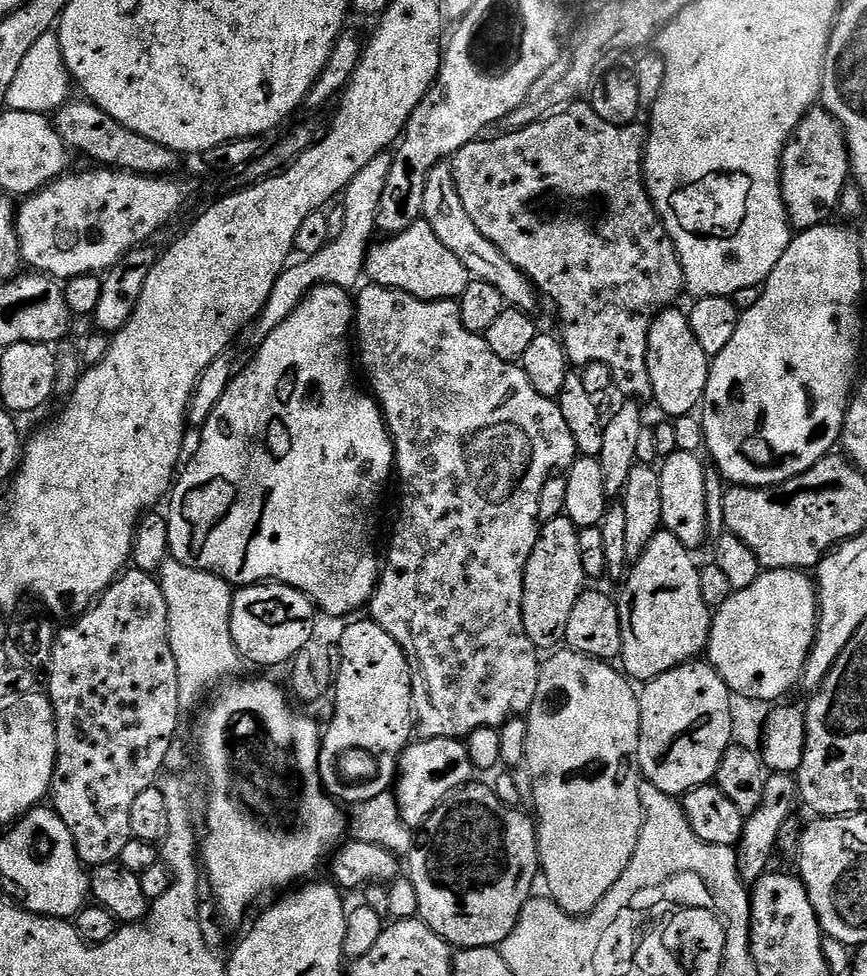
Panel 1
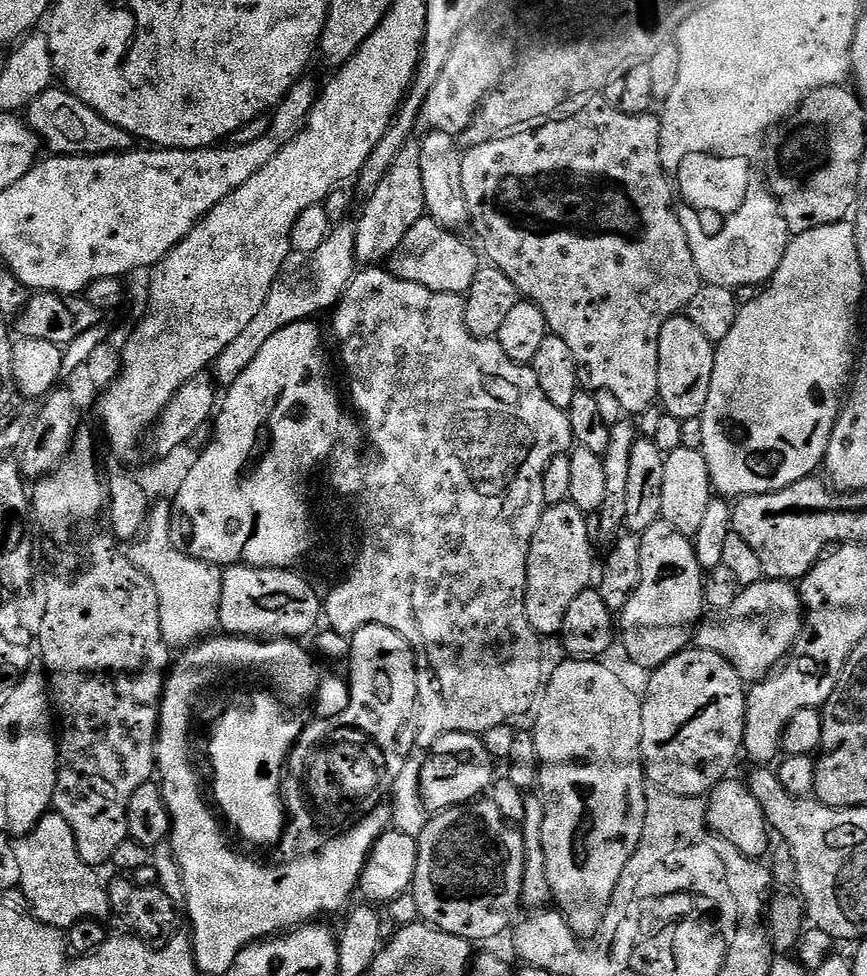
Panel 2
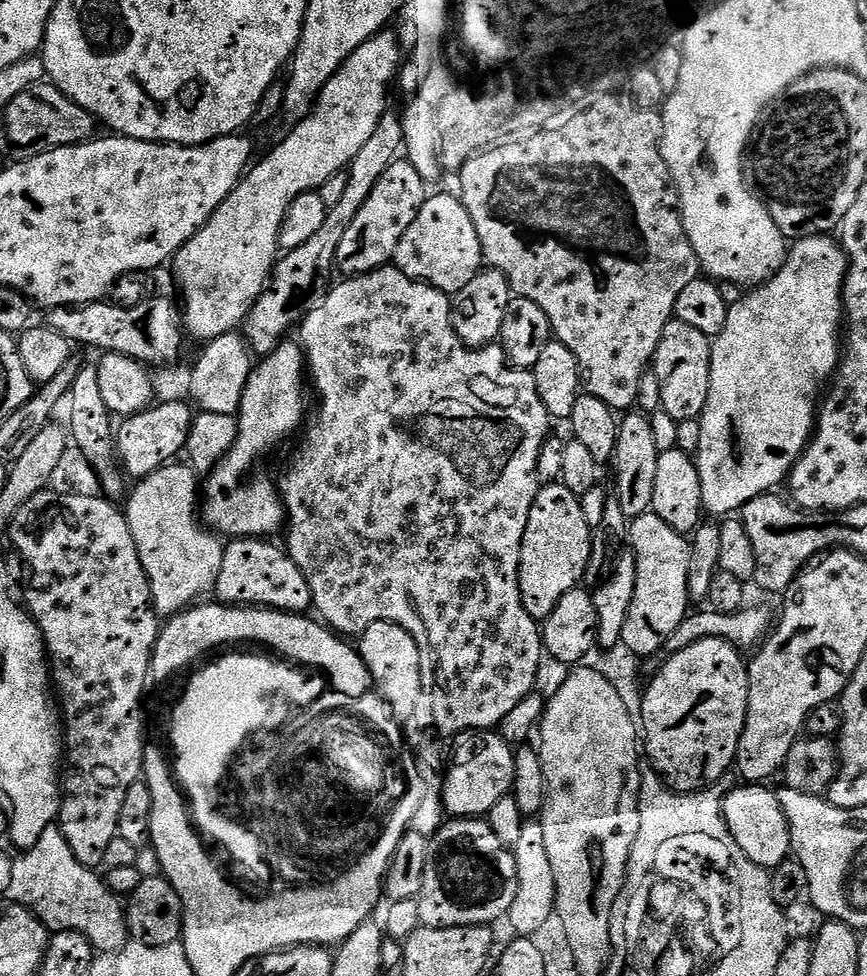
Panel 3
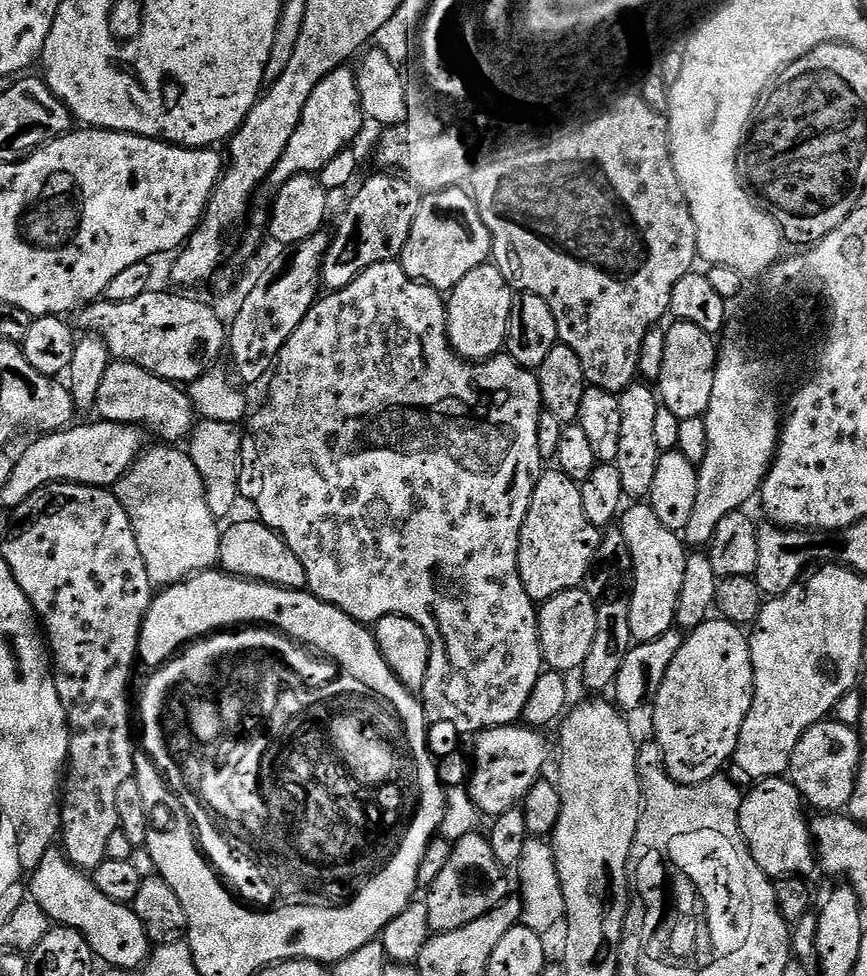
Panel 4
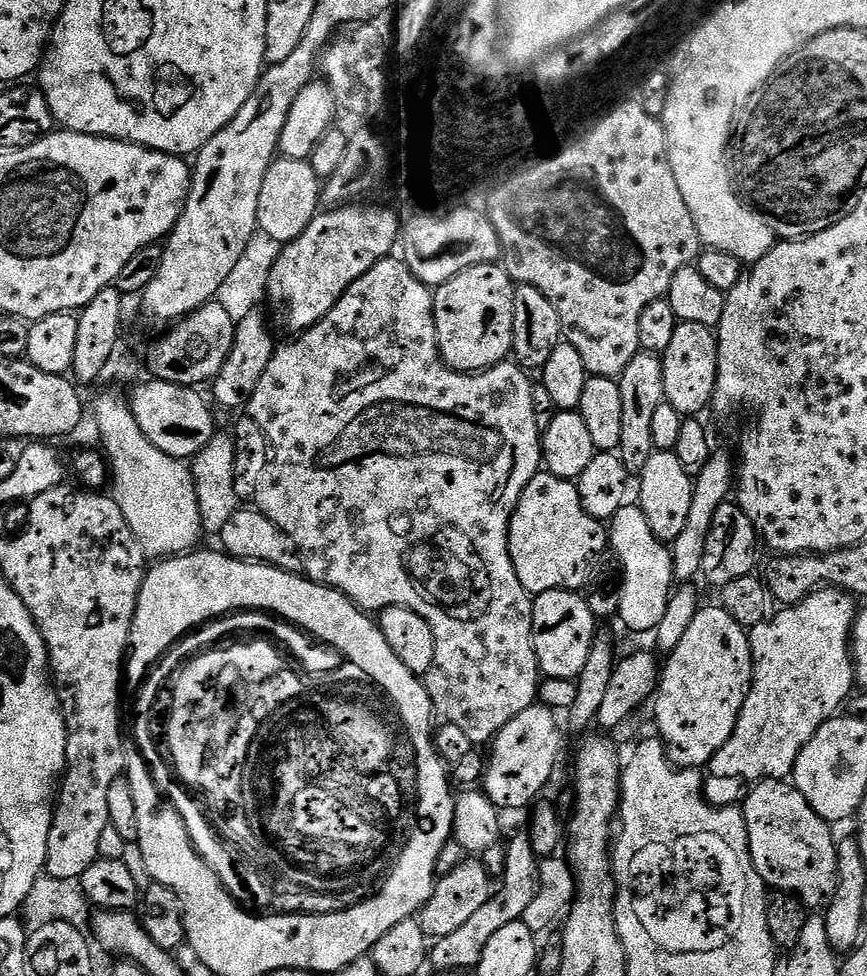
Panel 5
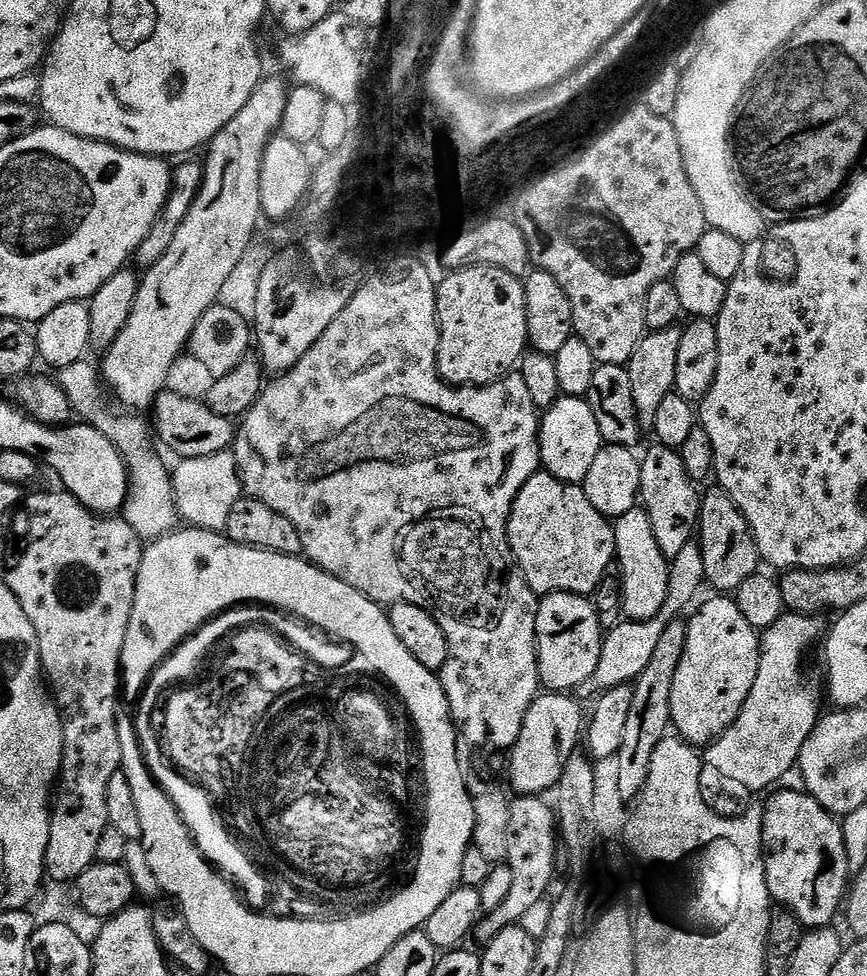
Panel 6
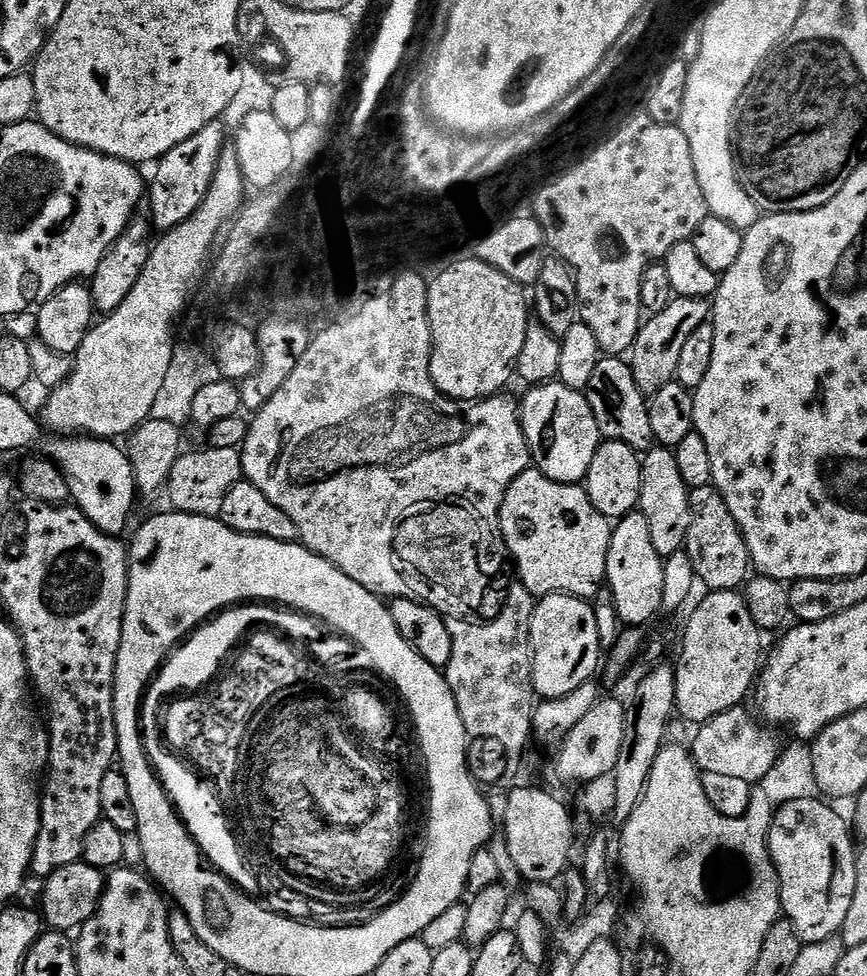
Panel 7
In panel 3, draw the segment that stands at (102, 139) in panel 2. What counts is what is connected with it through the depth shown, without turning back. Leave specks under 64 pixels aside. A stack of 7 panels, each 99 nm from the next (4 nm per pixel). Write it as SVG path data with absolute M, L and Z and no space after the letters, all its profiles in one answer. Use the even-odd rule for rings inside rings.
M51 82L35 84L10 102L10 106L2 113L4 128L8 131L8 140L24 154L40 156L55 148L65 148L71 144L84 144L97 135L98 121L82 106L78 106L58 90Z

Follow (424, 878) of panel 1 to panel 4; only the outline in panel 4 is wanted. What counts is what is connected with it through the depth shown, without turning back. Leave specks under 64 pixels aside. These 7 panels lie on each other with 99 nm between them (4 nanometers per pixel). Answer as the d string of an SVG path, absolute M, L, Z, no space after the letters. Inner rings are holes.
M474 831L453 843L450 858L446 858L446 866L442 866L442 874L438 874L427 889L426 903L433 933L458 930L474 922L474 918L482 918L482 914L494 910L510 895L508 880L504 877L506 868L495 857L489 837L480 835L479 831Z

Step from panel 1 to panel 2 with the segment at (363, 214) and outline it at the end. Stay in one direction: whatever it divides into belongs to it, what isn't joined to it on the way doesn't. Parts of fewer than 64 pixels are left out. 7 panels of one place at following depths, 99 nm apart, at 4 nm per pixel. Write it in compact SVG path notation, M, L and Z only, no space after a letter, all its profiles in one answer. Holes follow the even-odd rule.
M352 222L335 225L326 242L322 242L322 246L311 253L308 273L301 280L296 280L293 284L278 282L272 287L266 302L262 302L262 310L258 310L258 315L250 321L250 326L246 326L246 330L242 330L242 334L238 334L238 338L234 338L234 342L230 342L230 346L226 346L226 350L222 350L222 354L216 359L214 376L221 385L233 384L238 374L242 374L242 370L246 370L246 366L254 362L258 350L262 350L262 346L266 346L266 342L270 342L274 334L278 334L278 330L286 330L286 326L294 322L311 320L319 317L319 312L327 313L335 309L358 271L356 230L357 225Z

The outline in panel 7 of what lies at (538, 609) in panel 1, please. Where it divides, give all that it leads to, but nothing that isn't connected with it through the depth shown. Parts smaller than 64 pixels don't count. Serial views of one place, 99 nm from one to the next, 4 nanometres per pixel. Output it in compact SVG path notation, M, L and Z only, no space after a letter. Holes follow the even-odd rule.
M534 466L528 467L514 478L514 482L510 482L510 490L506 490L506 498L500 507L500 532L508 547L508 555L533 598L553 596L556 592L581 598L601 595L606 584L606 562L613 527L613 521L594 510L594 502L590 502L583 486L554 482Z

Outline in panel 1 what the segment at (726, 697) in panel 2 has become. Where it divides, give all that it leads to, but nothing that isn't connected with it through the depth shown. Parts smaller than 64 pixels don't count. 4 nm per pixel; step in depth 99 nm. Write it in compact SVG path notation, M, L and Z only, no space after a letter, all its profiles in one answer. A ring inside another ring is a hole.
M689 662L647 681L638 692L638 762L643 779L677 798L698 786L713 783L726 750L733 745L732 694L728 683L707 662Z

